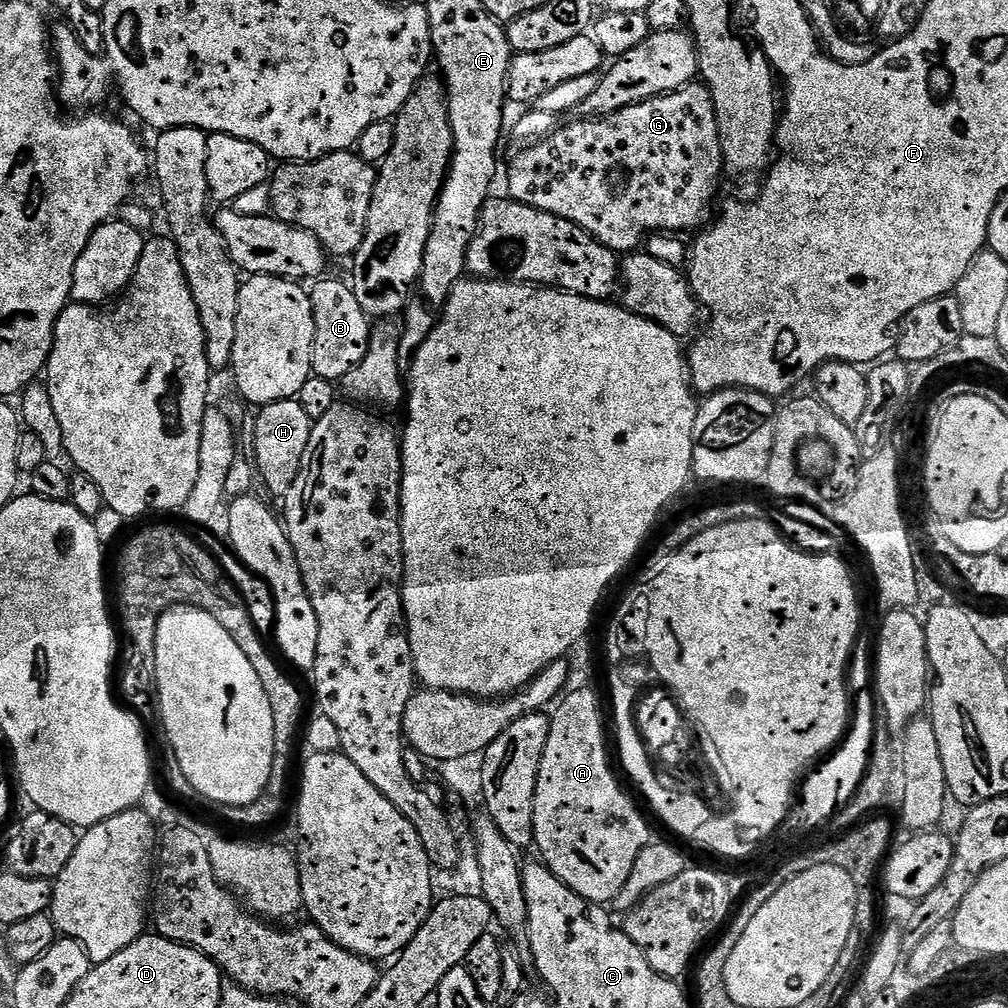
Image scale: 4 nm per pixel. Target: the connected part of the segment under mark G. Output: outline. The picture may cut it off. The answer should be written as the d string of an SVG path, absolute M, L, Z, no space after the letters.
M693 82L673 92L663 92L661 96L650 98L646 102L638 102L634 106L626 106L614 114L603 118L579 118L573 124L561 123L550 135L537 140L531 146L524 146L520 153L512 160L508 168L508 192L511 199L522 202L526 206L534 206L538 210L546 210L555 216L566 218L591 236L601 240L607 248L617 254L631 254L648 240L650 234L684 234L695 233L709 223L708 211L712 208L712 199L720 188L720 171L725 171L724 151L720 148L720 131L716 121L716 111L710 90L703 82Z

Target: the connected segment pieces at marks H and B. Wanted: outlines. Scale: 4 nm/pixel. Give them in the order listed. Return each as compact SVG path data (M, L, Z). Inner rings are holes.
M299 399L265 404L256 416L257 456L254 466L260 470L264 484L277 498L287 496L300 473L302 458L310 442L313 420L307 416Z
M320 278L310 288L312 297L312 313L316 337L314 338L314 354L312 355L313 377L340 382L344 375L350 374L367 356L371 342L373 325L370 317L358 306L358 298L354 294L351 283L340 280Z

